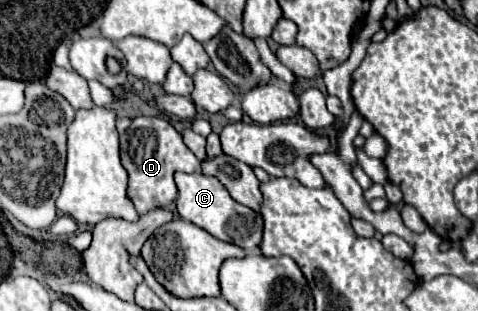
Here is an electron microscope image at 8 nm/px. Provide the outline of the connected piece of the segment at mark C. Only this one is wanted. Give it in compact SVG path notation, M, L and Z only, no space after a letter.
M199 169L193 173L175 173L175 183L179 189L179 197L177 197L177 213L181 219L195 223L197 227L209 231L213 237L227 241L227 243L235 243L243 249L249 251L257 251L261 235L263 235L263 219L257 213L241 203L237 203L227 189L221 185L221 181L217 177L209 177L203 175Z

